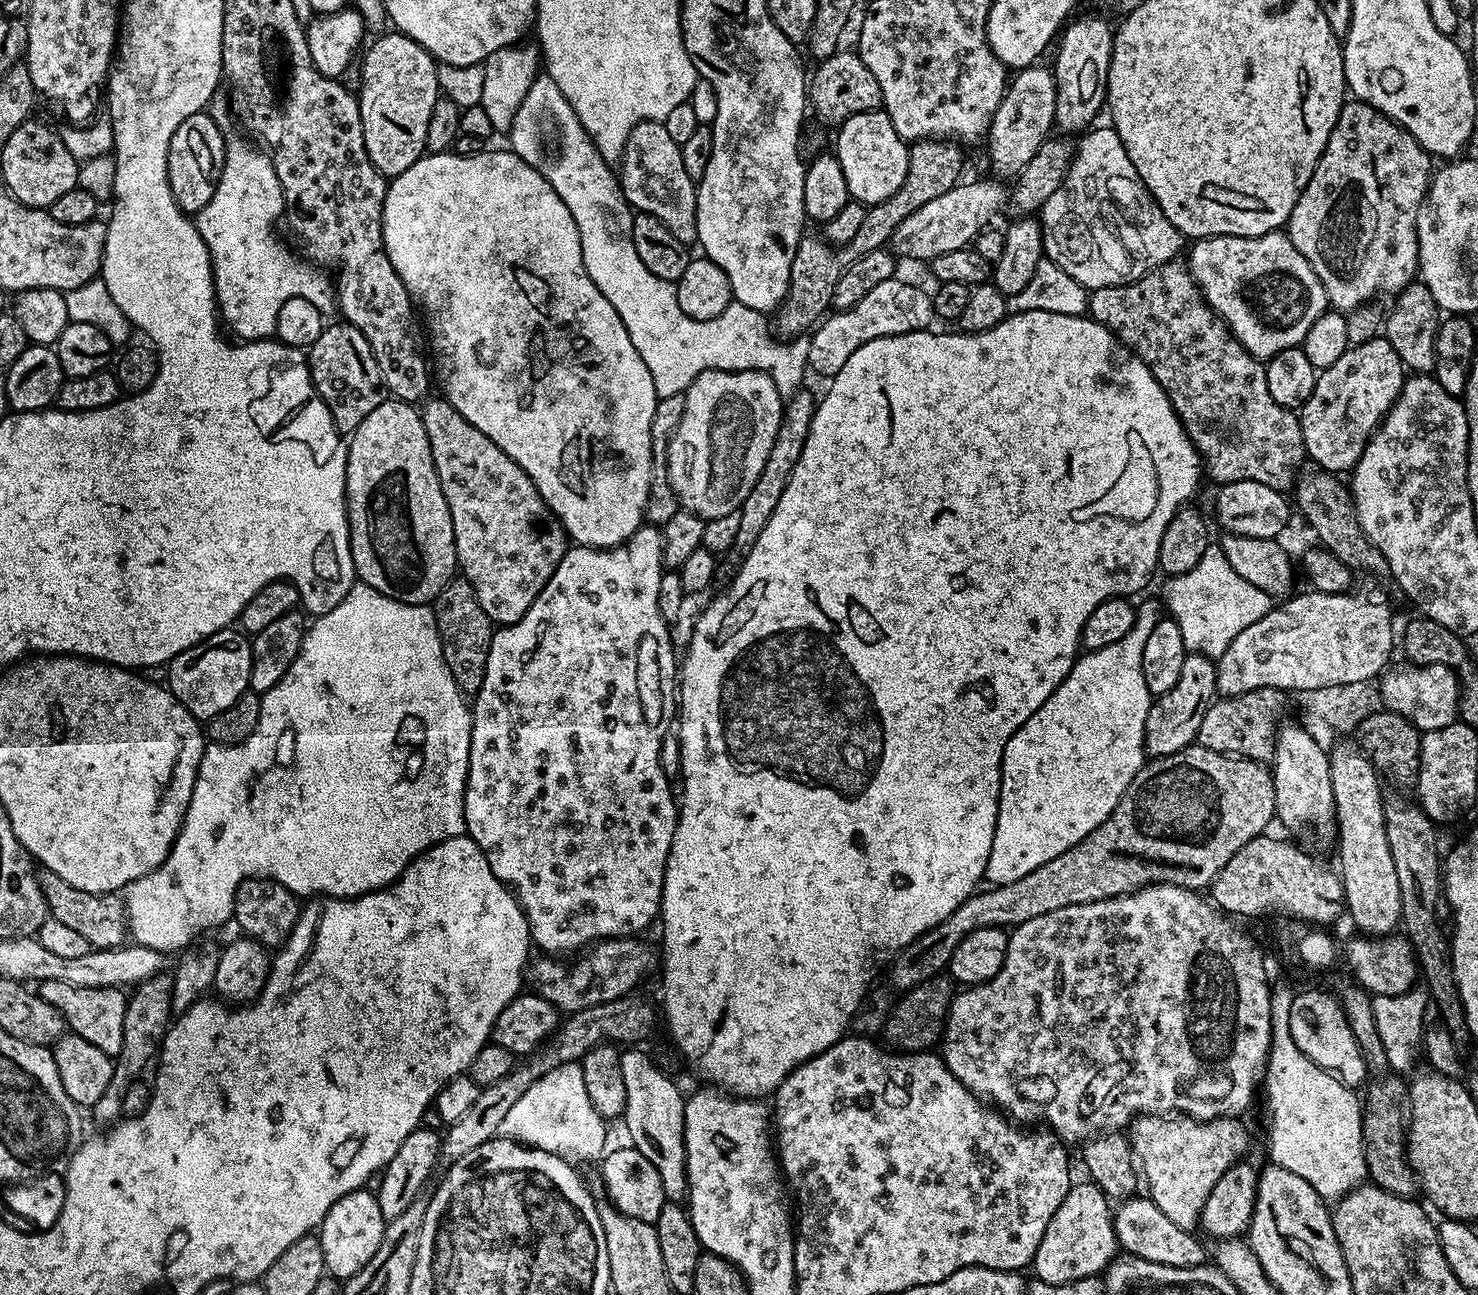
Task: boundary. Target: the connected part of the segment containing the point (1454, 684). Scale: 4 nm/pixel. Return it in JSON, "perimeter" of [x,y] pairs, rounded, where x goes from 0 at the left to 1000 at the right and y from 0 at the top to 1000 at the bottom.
{"perimeter":[[[950,511],[948,516],[940,515],[936,520],[932,532],[936,546],[953,556],[961,566],[981,561],[988,548],[988,526],[986,520],[975,513]]]}

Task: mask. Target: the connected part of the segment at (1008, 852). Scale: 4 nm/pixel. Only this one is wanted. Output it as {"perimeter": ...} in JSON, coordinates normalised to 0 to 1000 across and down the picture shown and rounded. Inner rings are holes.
{"perimeter":[[[774,463],[770,466],[769,480],[767,483],[765,483],[765,490],[762,490],[762,493],[756,493],[756,496],[748,500],[734,503],[726,512],[725,517],[723,518],[723,523],[714,531],[713,536],[710,536],[710,539],[708,539],[706,544],[681,573],[681,581],[682,582],[678,585],[678,592],[677,592],[677,619],[675,619],[675,635],[673,638],[673,653],[670,653],[670,663],[667,666],[667,672],[666,673],[666,680],[669,683],[689,681],[689,678],[697,675],[697,672],[702,672],[702,669],[710,666],[710,663],[716,663],[716,659],[721,659],[721,656],[724,656],[724,653],[729,653],[729,650],[732,650],[732,647],[735,647],[735,644],[743,641],[743,638],[746,638],[746,635],[748,635],[748,632],[751,632],[754,622],[756,622],[759,613],[762,613],[762,610],[765,607],[765,604],[767,604],[770,595],[774,593],[775,589],[774,579],[775,551],[778,548],[781,538],[777,534],[775,524],[773,524],[773,502],[775,502],[775,493],[778,493],[781,483],[783,483],[786,478],[786,469],[784,466],[782,467],[779,463]],[[686,581],[696,581],[696,584],[685,584]]]}

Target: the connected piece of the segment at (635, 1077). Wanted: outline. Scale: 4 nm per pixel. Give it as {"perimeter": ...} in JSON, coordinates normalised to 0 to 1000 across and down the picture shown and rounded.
{"perimeter":[[[422,811],[419,813],[419,822],[421,823],[421,836],[424,836],[424,857],[421,863],[421,869],[425,873],[427,886],[430,886],[434,891],[434,894],[437,894],[442,899],[442,903],[445,903],[445,910],[448,910],[448,919],[449,920],[449,926],[452,928],[460,928],[463,926],[465,919],[465,907],[464,907],[464,894],[463,893],[463,850],[463,844],[460,844],[460,840],[438,815],[436,812],[430,812],[433,811]]]}

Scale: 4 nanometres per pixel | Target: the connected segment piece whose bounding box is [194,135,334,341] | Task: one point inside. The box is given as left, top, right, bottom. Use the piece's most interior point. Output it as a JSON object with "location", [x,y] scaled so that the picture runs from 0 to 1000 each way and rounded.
{"location":[172,212]}

